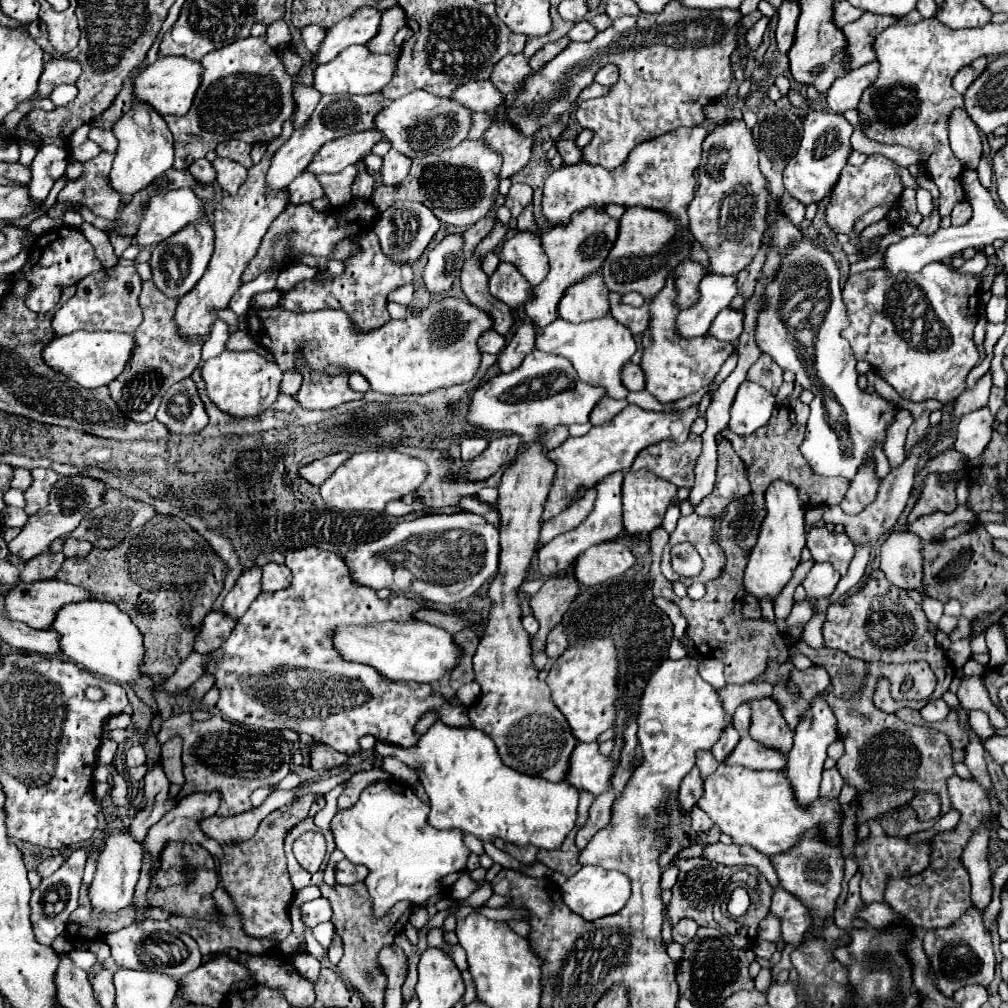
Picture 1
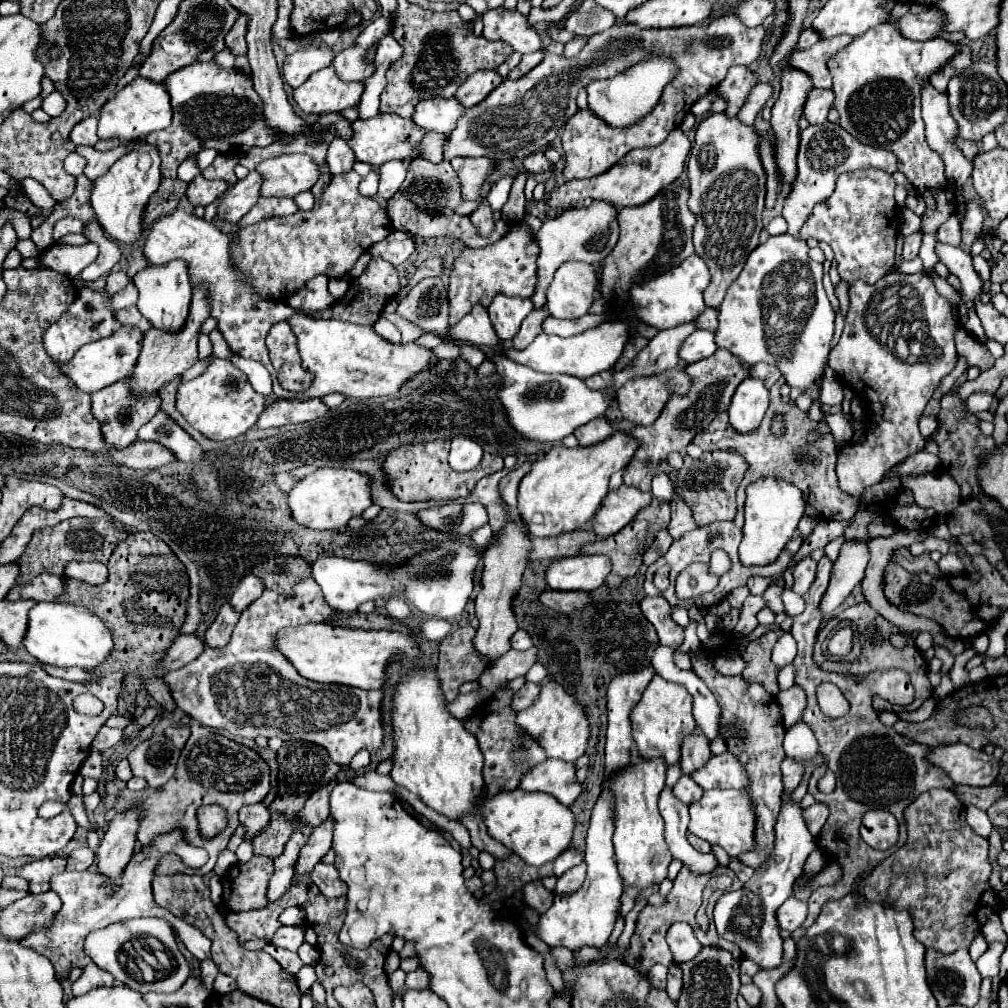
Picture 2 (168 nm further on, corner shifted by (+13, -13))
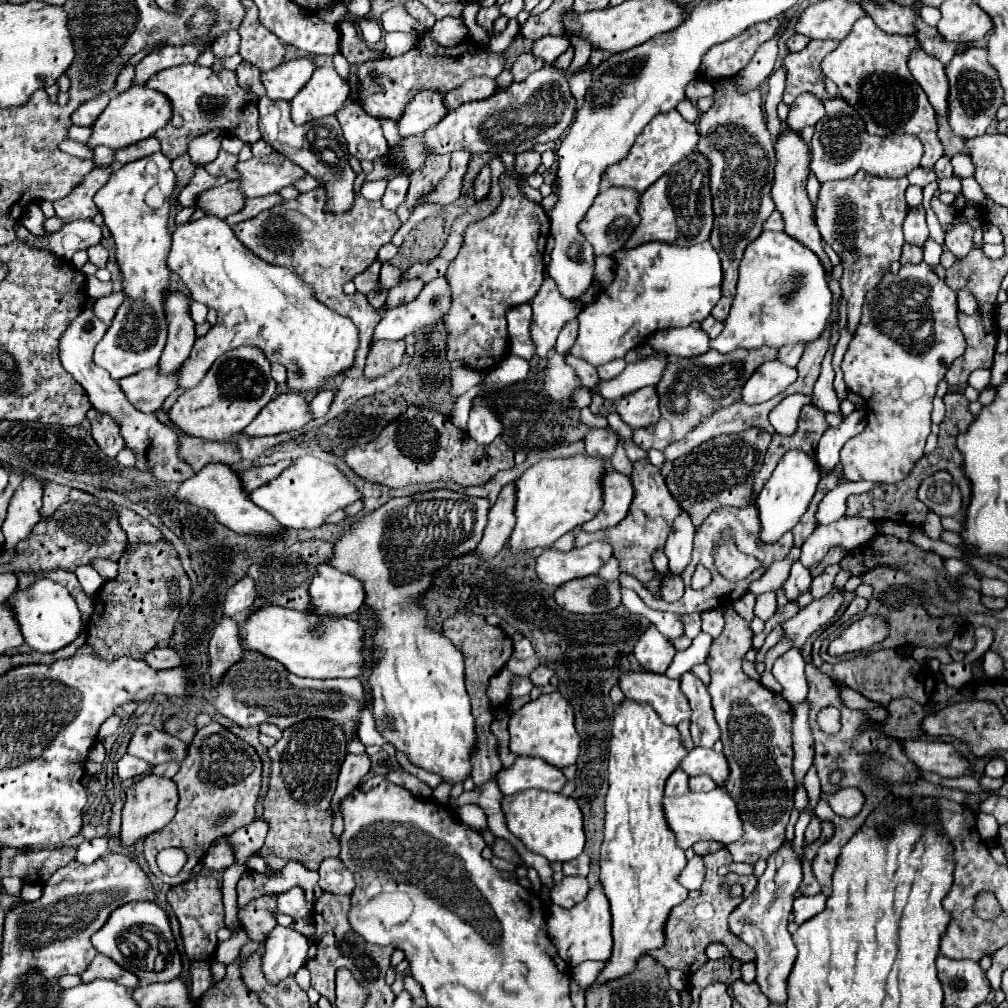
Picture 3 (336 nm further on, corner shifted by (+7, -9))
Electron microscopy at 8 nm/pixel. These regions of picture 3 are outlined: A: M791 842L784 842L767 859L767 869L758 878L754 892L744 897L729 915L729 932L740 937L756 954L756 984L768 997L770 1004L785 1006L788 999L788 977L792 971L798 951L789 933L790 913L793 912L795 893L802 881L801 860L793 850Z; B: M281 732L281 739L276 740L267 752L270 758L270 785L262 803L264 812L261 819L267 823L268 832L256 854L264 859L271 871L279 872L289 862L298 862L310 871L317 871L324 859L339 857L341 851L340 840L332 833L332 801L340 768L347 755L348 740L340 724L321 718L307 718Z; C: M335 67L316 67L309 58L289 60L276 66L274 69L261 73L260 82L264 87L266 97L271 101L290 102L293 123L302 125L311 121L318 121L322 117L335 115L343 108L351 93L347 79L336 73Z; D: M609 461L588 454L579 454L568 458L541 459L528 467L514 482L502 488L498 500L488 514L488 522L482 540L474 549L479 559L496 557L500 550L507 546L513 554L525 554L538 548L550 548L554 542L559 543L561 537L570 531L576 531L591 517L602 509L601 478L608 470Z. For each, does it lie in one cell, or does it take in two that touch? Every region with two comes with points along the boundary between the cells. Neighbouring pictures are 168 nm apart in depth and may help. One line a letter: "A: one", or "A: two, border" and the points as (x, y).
A: one
B: one
C: two, border (317, 67), (304, 84), (291, 101)
D: two, border (514, 482), (515, 500), (513, 514), (515, 521), (506, 542), (507, 545)

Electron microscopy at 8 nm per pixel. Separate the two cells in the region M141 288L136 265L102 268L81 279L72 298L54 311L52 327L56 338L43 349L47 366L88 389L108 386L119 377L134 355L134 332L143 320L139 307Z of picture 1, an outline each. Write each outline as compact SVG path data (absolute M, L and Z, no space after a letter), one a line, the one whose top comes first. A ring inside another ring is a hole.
M115 265L112 269L102 268L99 272L85 276L76 284L72 298L54 311L52 327L56 337L77 331L113 331L134 335L143 320L139 307L141 288L142 279L136 265Z
M77 331L53 338L43 349L43 358L50 368L83 388L108 386L130 363L136 348L135 337L113 331Z

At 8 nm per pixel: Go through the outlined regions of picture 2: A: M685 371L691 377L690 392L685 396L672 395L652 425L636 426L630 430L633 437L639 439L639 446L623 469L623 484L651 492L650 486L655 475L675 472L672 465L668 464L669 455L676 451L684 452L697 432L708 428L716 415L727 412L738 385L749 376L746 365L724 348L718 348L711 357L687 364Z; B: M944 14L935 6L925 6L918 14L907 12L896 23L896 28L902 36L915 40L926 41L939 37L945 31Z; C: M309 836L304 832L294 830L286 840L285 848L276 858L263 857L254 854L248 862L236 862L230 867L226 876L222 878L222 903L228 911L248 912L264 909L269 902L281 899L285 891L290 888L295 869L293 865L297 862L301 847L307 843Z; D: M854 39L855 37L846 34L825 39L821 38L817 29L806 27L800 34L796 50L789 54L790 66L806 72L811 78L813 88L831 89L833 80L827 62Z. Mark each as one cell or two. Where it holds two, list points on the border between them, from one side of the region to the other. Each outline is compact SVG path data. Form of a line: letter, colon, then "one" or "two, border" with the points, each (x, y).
A: one
B: one
C: two, border (273, 858), (273, 872), (269, 878), (266, 893), (269, 901)
D: two, border (821, 40), (807, 48), (796, 50)

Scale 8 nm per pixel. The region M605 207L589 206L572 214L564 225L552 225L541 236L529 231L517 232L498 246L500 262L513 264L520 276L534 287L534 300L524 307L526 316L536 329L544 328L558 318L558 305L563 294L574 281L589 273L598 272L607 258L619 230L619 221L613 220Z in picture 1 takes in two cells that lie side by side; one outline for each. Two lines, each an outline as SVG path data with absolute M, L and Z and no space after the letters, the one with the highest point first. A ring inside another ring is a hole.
M589 206L572 214L564 225L552 225L543 230L541 244L548 257L547 277L534 287L534 300L524 307L526 316L536 329L544 328L558 318L558 305L563 294L574 281L583 279L589 273L598 272L607 258L619 230L619 221L613 220L605 207Z
M517 232L513 237L505 239L495 252L500 262L513 264L520 276L532 287L547 277L547 254L540 236L535 236L532 232Z

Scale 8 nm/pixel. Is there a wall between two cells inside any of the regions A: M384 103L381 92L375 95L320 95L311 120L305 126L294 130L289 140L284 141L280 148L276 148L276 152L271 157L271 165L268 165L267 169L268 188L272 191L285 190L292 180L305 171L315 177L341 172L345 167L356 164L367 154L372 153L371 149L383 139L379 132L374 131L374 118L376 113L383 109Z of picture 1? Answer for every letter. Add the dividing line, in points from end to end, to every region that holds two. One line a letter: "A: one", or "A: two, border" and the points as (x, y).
A: two, border (373, 129), (347, 133), (326, 141), (311, 157), (306, 170)

